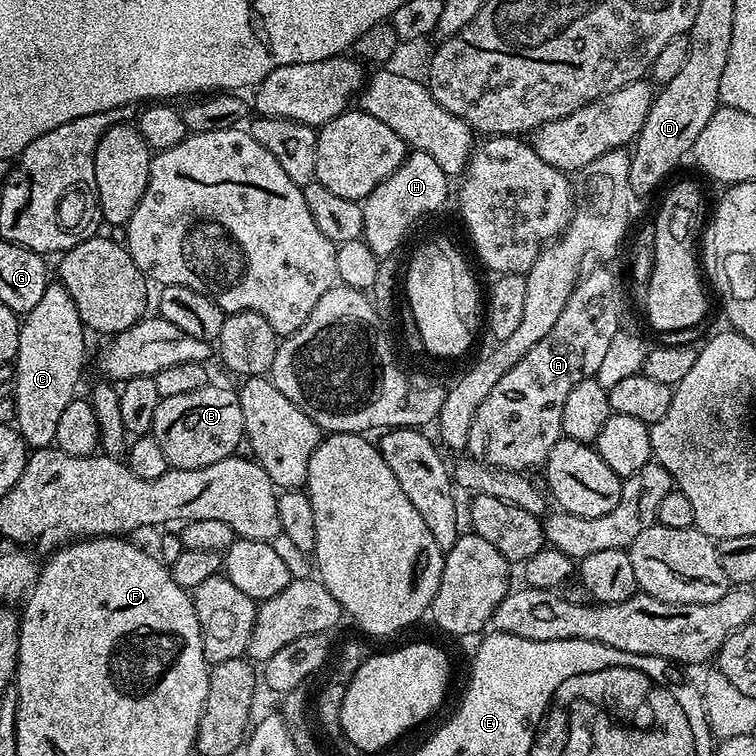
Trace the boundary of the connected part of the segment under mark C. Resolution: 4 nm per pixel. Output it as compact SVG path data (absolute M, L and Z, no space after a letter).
M59 282L49 283L38 306L23 313L14 361L17 406L14 424L29 449L46 448L55 441L62 410L77 399L76 387L84 368L84 336L86 329L78 318L78 306L74 306L74 298Z

